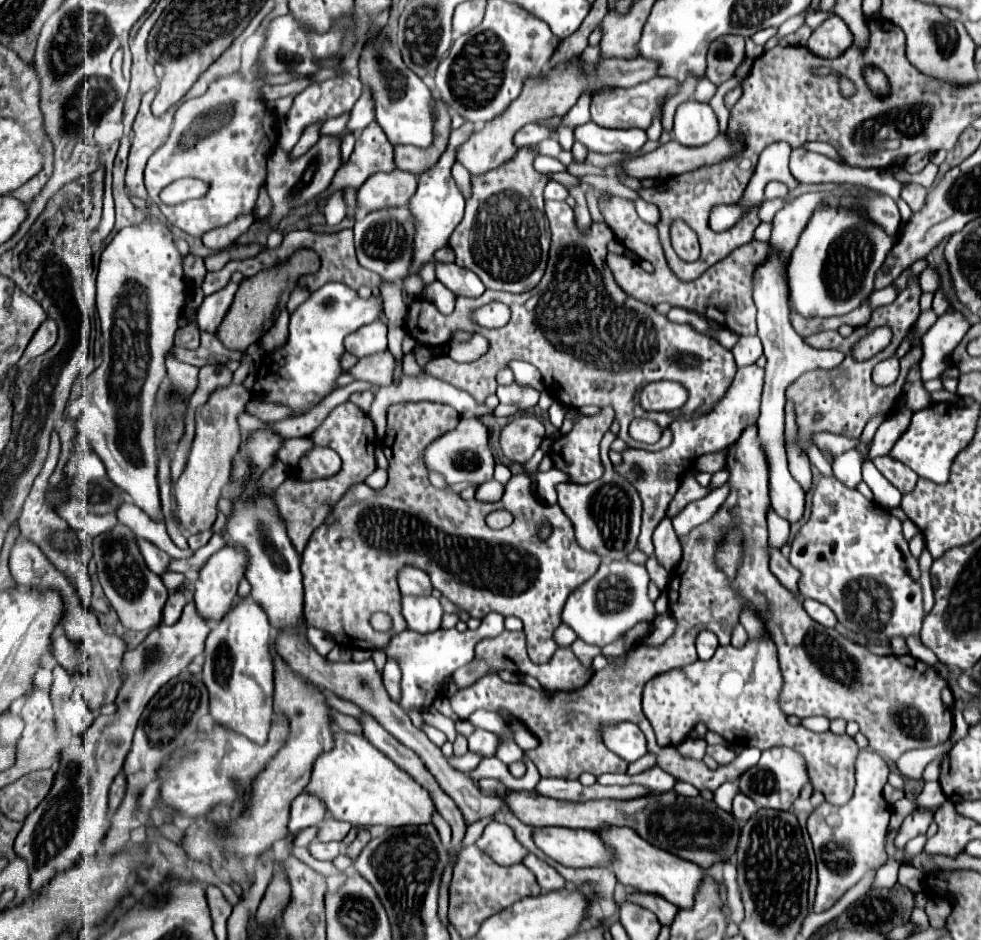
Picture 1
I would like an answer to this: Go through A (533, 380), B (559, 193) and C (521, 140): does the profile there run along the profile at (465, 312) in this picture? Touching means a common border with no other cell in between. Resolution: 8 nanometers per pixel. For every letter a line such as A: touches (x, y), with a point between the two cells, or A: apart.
A: touches (533, 365)
B: touches (554, 200)
C: apart

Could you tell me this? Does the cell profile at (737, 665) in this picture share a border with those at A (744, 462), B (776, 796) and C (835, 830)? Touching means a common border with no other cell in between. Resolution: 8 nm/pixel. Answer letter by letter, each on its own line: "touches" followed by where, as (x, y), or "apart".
A: touches (643, 710)
B: touches (797, 753)
C: touches (853, 788)

